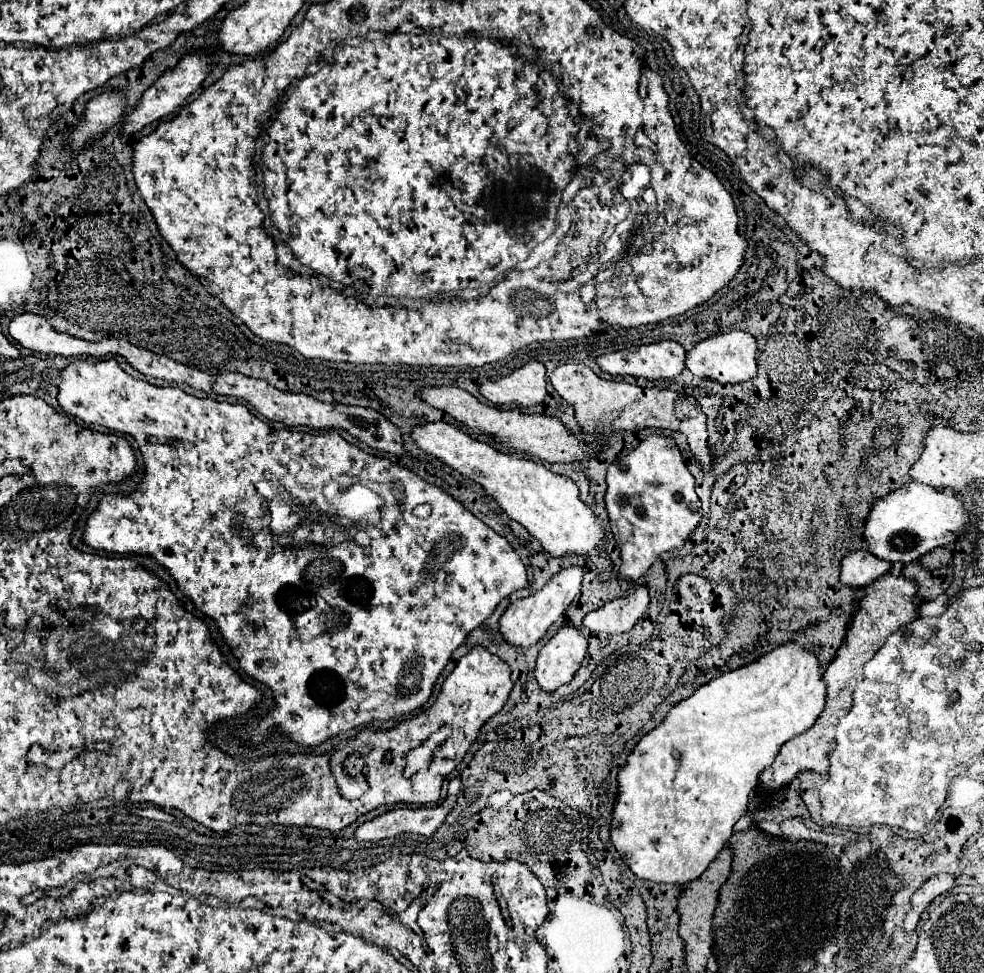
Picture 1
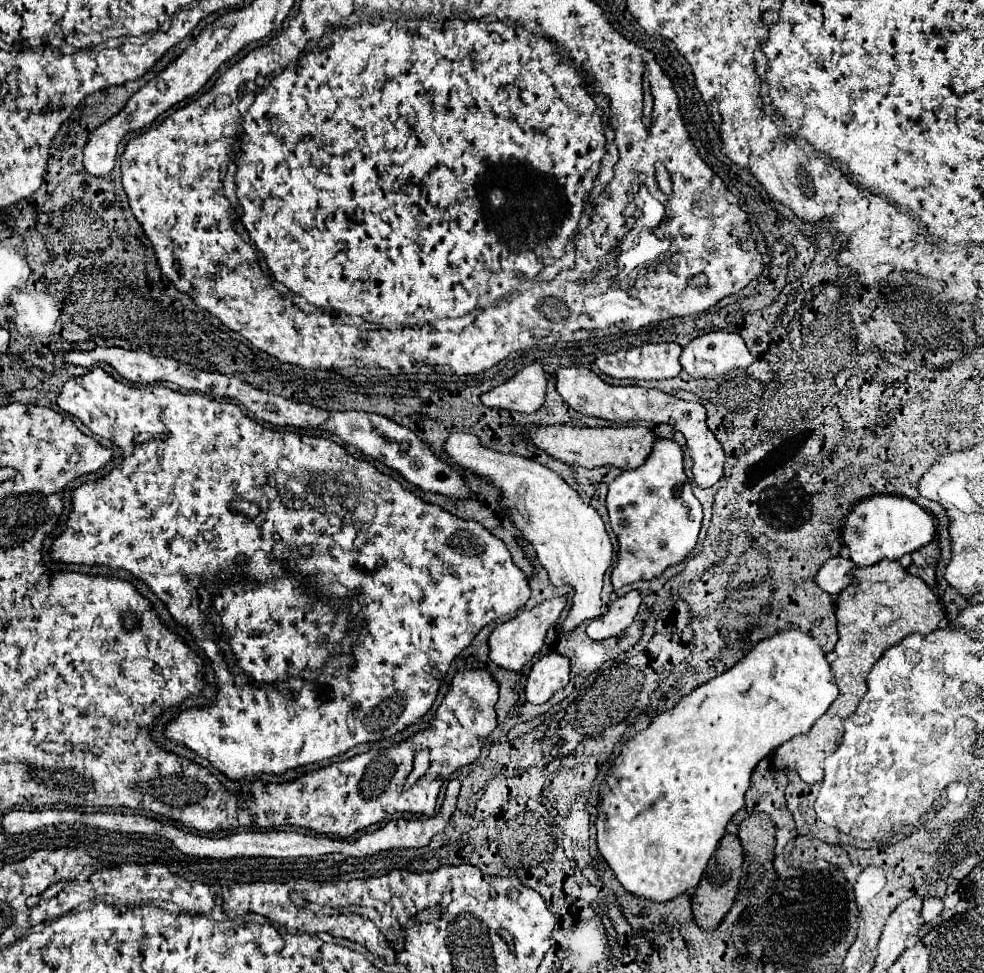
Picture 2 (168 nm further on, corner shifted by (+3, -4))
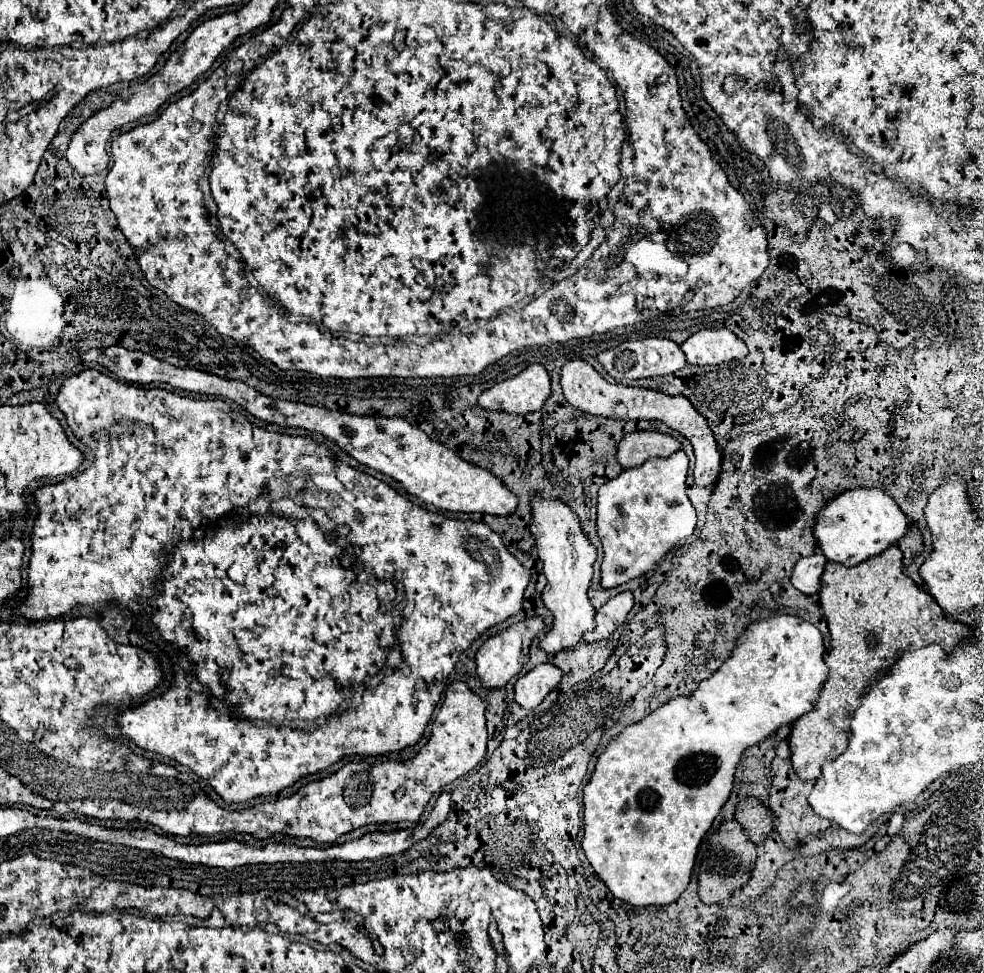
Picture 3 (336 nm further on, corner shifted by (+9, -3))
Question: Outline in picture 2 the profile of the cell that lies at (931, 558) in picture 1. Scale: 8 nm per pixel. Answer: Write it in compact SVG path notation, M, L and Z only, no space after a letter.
M936 542L926 544L922 550L916 550L916 554L912 554L912 560L918 568L926 568L926 566L936 566L940 562L940 548Z

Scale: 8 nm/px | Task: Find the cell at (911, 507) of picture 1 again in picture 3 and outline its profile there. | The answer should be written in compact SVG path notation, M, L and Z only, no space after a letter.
M852 489L834 497L816 515L812 535L828 561L840 563L844 567L858 565L868 557L880 555L890 545L894 545L908 531L908 519L900 507L882 489Z

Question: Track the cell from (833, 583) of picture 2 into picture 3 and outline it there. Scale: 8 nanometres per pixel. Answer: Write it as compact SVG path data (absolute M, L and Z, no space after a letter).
M814 553L810 557L800 559L792 569L792 585L804 595L816 595L820 591L820 575L824 571L826 557L822 553Z

